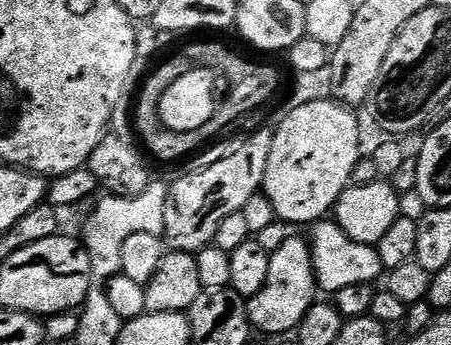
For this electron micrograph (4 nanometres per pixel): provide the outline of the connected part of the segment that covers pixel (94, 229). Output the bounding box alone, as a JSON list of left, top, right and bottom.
[85,179,168,279]

